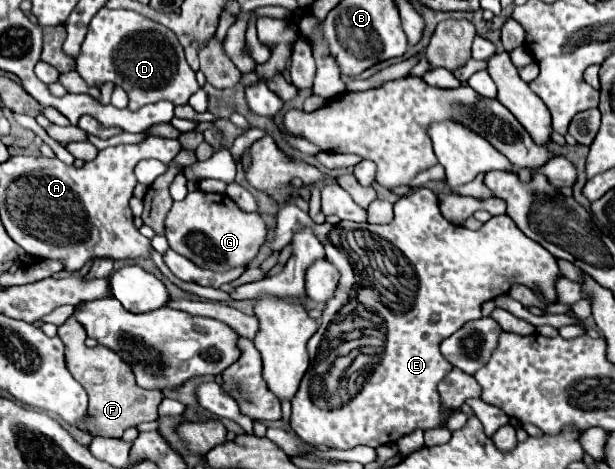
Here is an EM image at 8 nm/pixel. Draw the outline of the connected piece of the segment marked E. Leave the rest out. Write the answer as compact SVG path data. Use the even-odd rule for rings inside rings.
M426 187L400 197L394 205L394 219L388 225L350 221L316 225L308 213L288 203L278 211L278 227L270 243L270 253L280 253L300 225L312 225L318 241L326 249L328 261L340 271L336 293L322 312L322 324L307 343L312 363L316 362L328 326L350 299L376 309L386 325L384 349L352 401L340 407L316 405L309 393L312 364L305 373L291 400L290 425L300 439L314 447L378 447L396 443L402 435L416 429L426 431L438 427L446 417L442 415L436 387L450 371L450 365L440 355L440 343L468 321L480 319L482 303L508 293L514 283L540 289L546 301L556 303L556 279L562 277L562 273L558 261L542 245L524 237L508 215L492 217L478 231L450 223L438 209L436 193ZM364 229L376 237L364 237Z

